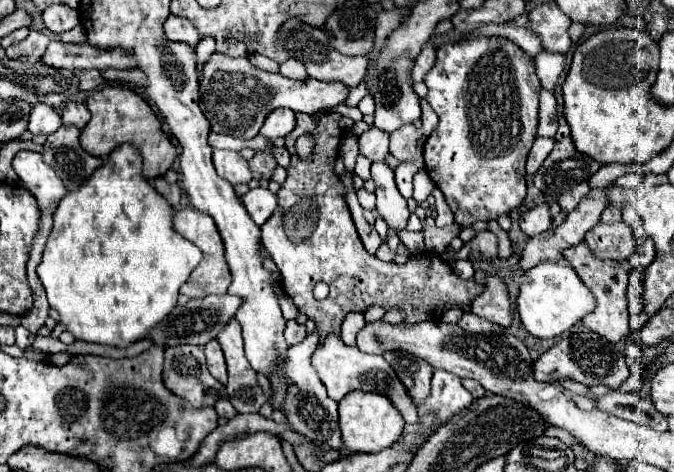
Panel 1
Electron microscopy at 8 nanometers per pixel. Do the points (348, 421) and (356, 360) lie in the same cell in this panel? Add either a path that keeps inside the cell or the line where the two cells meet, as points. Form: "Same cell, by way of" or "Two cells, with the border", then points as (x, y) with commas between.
Two cells, with the border (338, 402), (349, 393), (355, 391), (384, 395), (387, 399), (391, 400), (395, 409), (403, 416), (406, 424)

